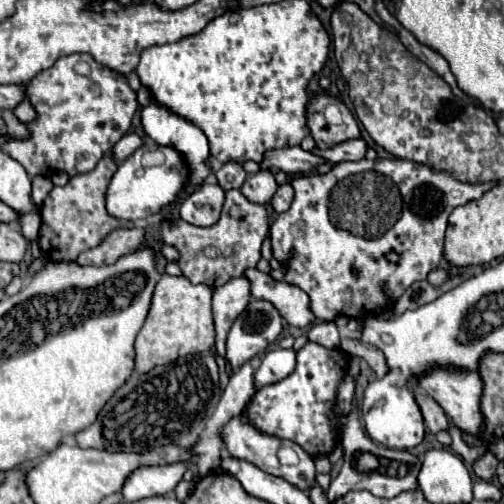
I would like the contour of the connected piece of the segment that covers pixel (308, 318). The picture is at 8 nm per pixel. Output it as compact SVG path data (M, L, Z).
M248 269L244 277L252 285L252 297L272 303L280 311L280 317L284 317L290 325L306 327L316 319L308 309L308 295L302 289L284 281L274 281L268 273L258 269Z

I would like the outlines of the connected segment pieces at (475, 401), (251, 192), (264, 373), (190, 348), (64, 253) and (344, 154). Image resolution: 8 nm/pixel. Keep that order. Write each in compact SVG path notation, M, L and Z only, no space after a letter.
M434 369L418 381L430 397L438 401L438 405L446 411L450 421L472 437L480 437L480 427L484 427L484 419L480 419L480 375L476 371L460 371L460 369Z
M262 169L254 175L248 175L244 185L240 187L240 191L244 193L244 197L252 203L268 203L272 199L272 195L276 193L278 185L274 181L274 173L270 169Z
M272 349L264 355L258 371L254 373L256 389L266 387L270 383L282 381L294 371L296 365L296 353L294 349Z
M162 275L154 289L152 307L142 331L136 337L136 373L148 373L156 365L168 365L190 353L204 353L214 347L214 323L210 311L212 289L192 285L186 277Z
M106 153L98 161L96 169L92 169L90 173L70 177L70 181L64 187L54 187L48 193L48 197L42 203L42 227L38 237L40 251L48 261L76 261L76 257L82 251L98 247L104 241L104 235L110 235L120 227L134 227L132 221L122 223L106 211L106 189L116 169L118 163L112 159L112 153Z
M352 139L352 141L344 141L338 143L336 147L328 147L324 151L320 151L318 147L312 149L314 155L330 161L330 163L342 163L342 161L360 161L366 153L366 143L362 139Z

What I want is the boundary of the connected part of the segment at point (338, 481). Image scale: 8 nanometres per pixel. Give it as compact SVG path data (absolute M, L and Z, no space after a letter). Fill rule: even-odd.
M352 405L352 411L348 413L348 423L342 431L344 437L344 463L342 469L338 473L338 477L330 483L330 493L326 495L328 501L336 501L340 497L344 497L348 491L358 491L358 489L366 489L376 497L384 497L384 499L392 499L396 495L400 495L402 491L416 491L418 489L418 479L416 475L420 473L420 459L416 455L412 455L410 451L400 451L400 449L390 449L384 447L380 443L374 443L366 431L362 429L362 421L360 421L360 407ZM370 453L376 457L376 465L368 471L362 469L362 455Z

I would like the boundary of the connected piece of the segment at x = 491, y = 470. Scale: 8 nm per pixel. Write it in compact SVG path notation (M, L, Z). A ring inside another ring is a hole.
M488 451L482 459L478 459L474 465L474 473L480 477L480 479L484 479L484 481L488 481L488 479L492 479L494 475L496 475L496 467L498 467L498 459Z

